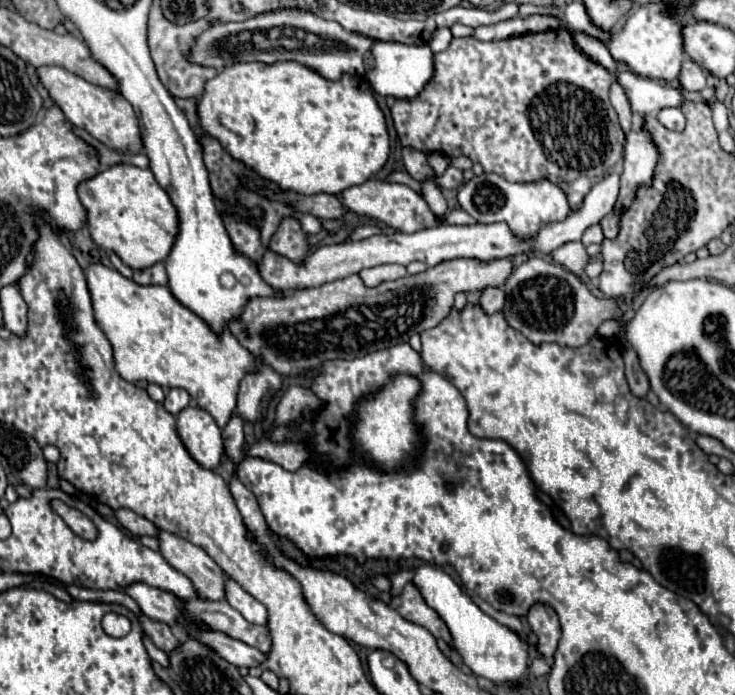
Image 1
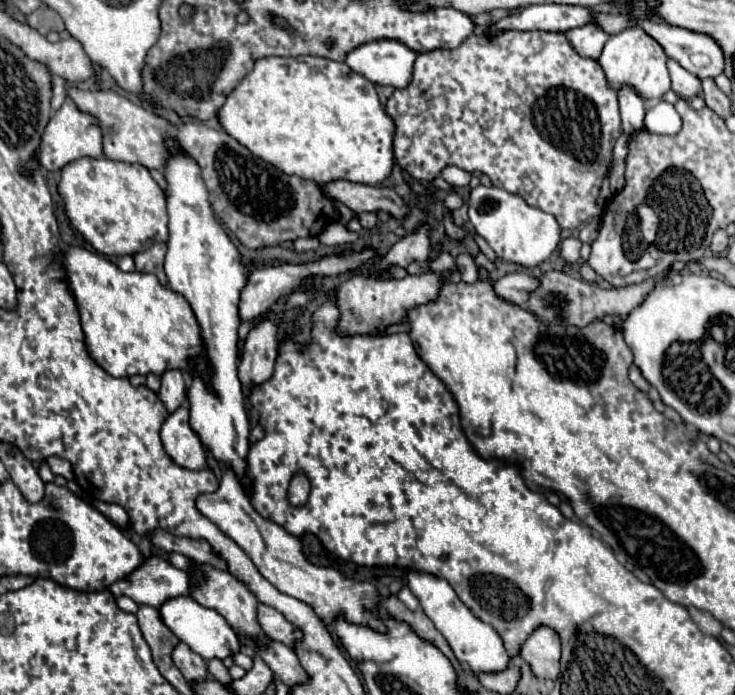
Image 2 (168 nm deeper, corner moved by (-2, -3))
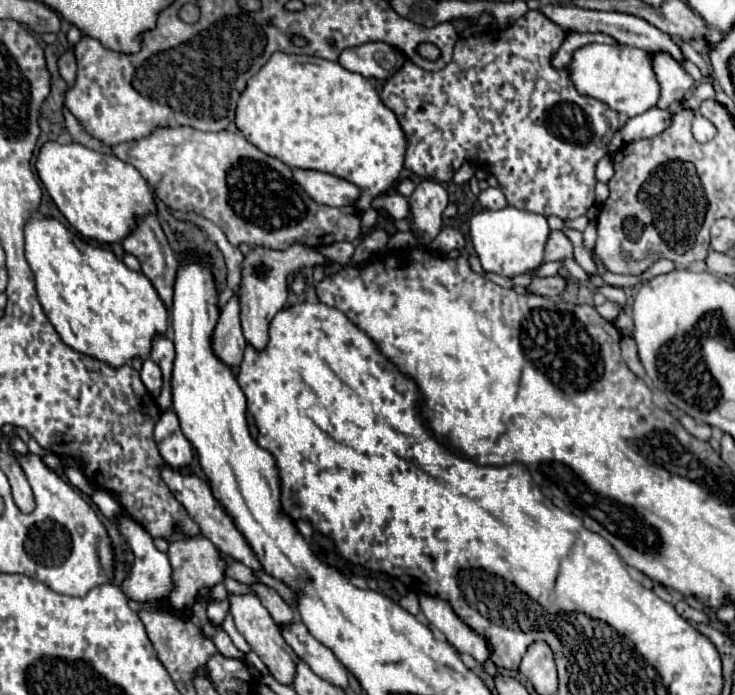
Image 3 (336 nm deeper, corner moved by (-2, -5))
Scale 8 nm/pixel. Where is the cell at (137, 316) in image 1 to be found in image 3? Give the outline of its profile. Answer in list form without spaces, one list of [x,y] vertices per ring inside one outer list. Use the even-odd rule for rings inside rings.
[[[28,218],[24,228],[24,252],[26,260],[34,272],[38,298],[42,298],[44,312],[60,338],[74,348],[76,352],[88,354],[92,358],[104,360],[110,366],[122,366],[134,356],[148,356],[154,334],[166,332],[168,308],[156,294],[152,282],[142,274],[130,270],[110,248],[100,248],[84,242],[80,236],[74,236],[62,222],[56,218]]]

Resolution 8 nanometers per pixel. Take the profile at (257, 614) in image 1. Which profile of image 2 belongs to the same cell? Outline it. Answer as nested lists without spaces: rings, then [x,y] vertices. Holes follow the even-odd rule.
[[[266,604],[258,606],[258,624],[262,626],[262,632],[268,638],[278,640],[286,646],[292,646],[296,640],[300,640],[300,632],[278,610]]]

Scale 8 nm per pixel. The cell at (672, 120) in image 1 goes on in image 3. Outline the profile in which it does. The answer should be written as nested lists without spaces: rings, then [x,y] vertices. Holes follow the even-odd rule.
[[[652,108],[640,116],[630,118],[620,130],[616,130],[616,134],[612,136],[612,140],[608,144],[608,150],[610,150],[610,154],[614,154],[628,142],[636,142],[640,138],[652,138],[652,136],[664,132],[668,126],[670,126],[670,112]]]

